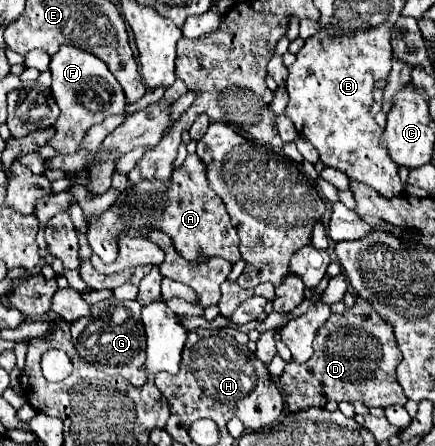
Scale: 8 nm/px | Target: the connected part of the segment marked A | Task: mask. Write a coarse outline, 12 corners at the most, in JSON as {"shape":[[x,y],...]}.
{"shape":[[198,155],[122,191],[86,221],[116,259],[118,235],[170,235],[190,261],[240,259],[238,233]]}

